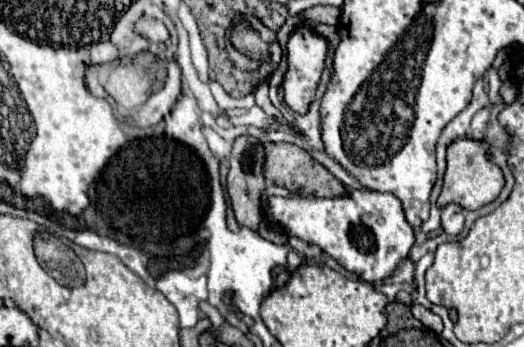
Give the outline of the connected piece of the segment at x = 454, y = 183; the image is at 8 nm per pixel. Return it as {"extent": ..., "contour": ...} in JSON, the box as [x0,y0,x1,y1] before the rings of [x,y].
{"extent":[437,138,505,210],"contour":[[[457,138],[447,146],[447,170],[443,178],[443,188],[437,204],[445,206],[449,202],[459,204],[463,210],[477,210],[489,202],[493,202],[503,190],[505,180],[503,172],[497,164],[489,160],[489,144],[485,140],[473,138]]]}

